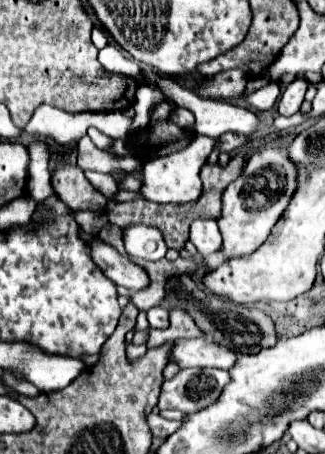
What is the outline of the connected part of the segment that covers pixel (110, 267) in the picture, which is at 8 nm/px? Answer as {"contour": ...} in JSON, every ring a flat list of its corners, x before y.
{"contour":[[92,244,90,252,94,256,94,262,102,268,102,272,118,286,124,286,134,292,146,290,150,286,150,276,146,274,146,270,122,256,116,248,108,244]]}

